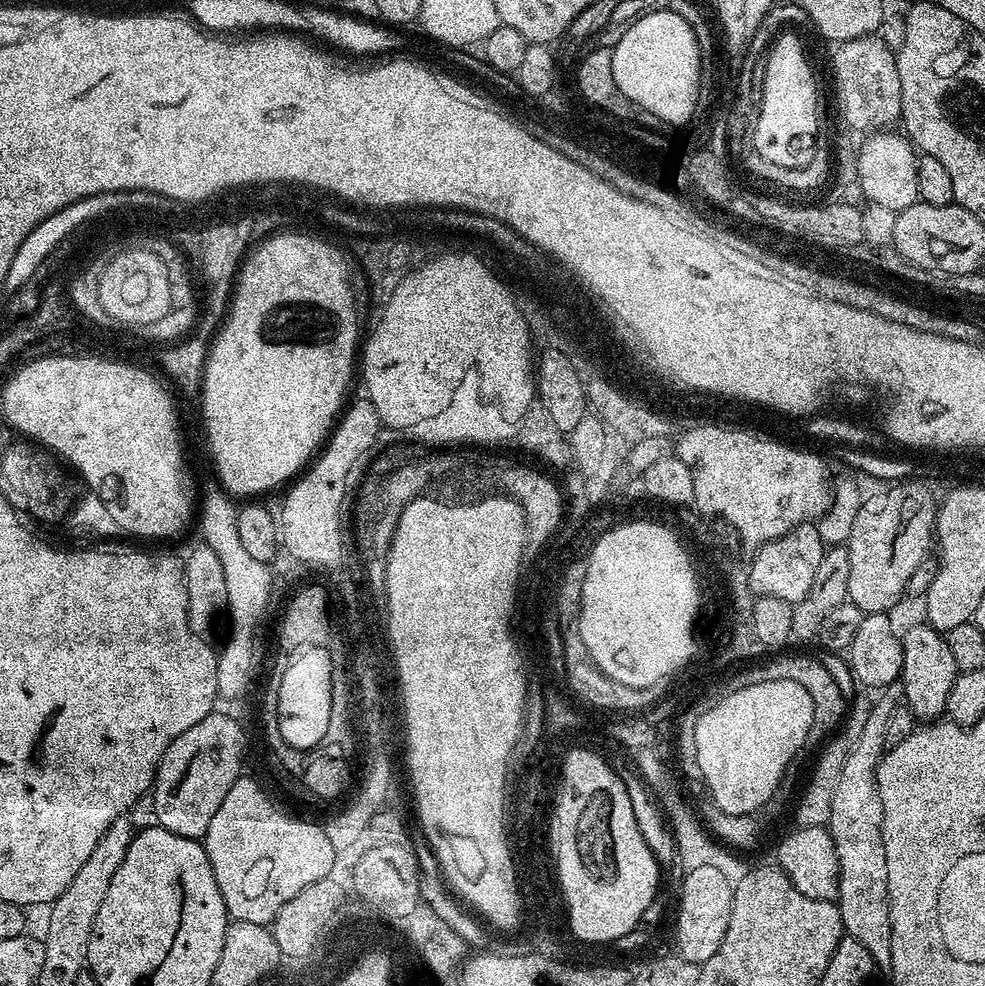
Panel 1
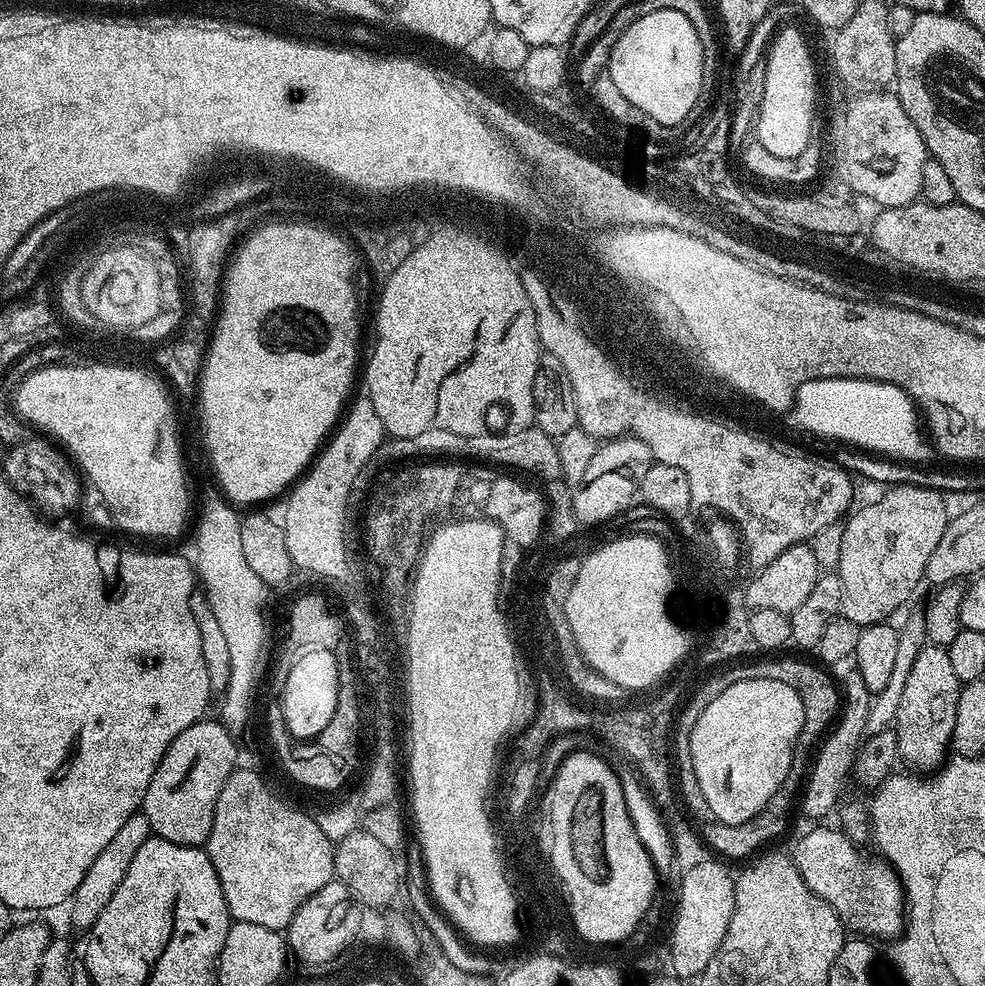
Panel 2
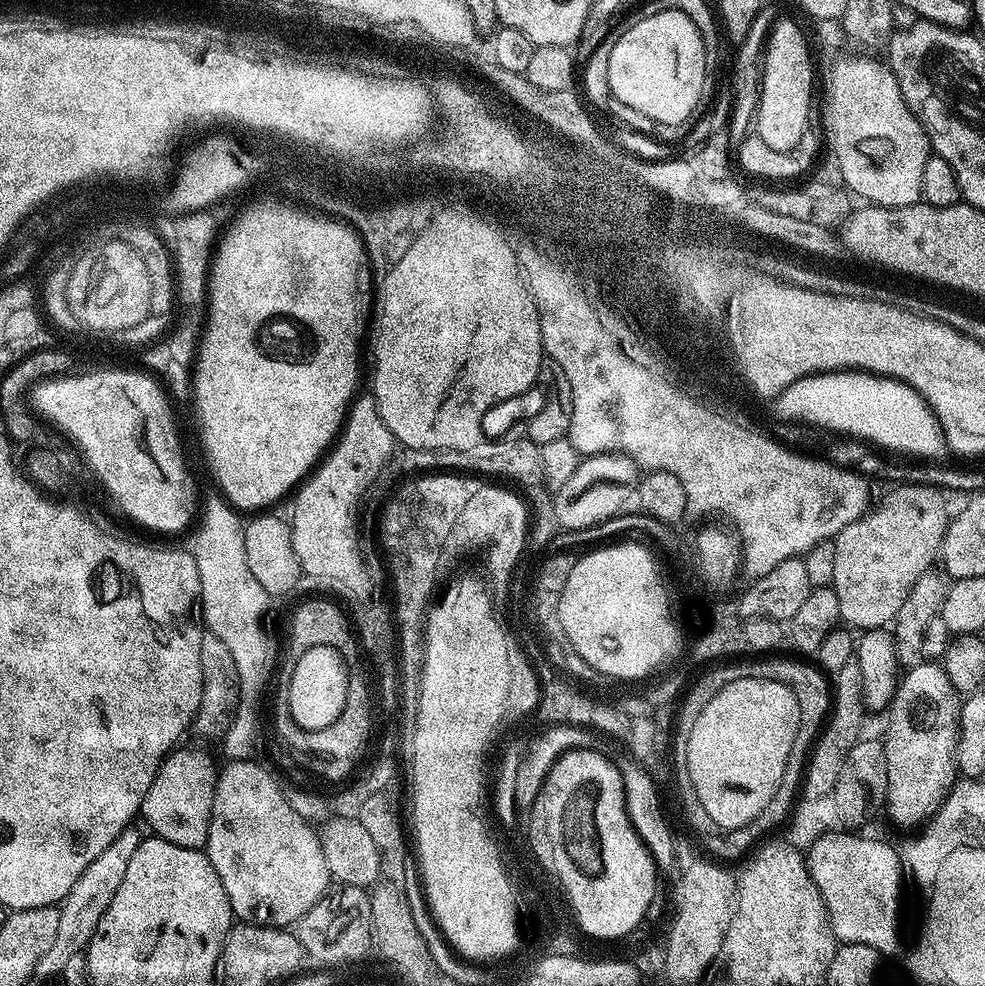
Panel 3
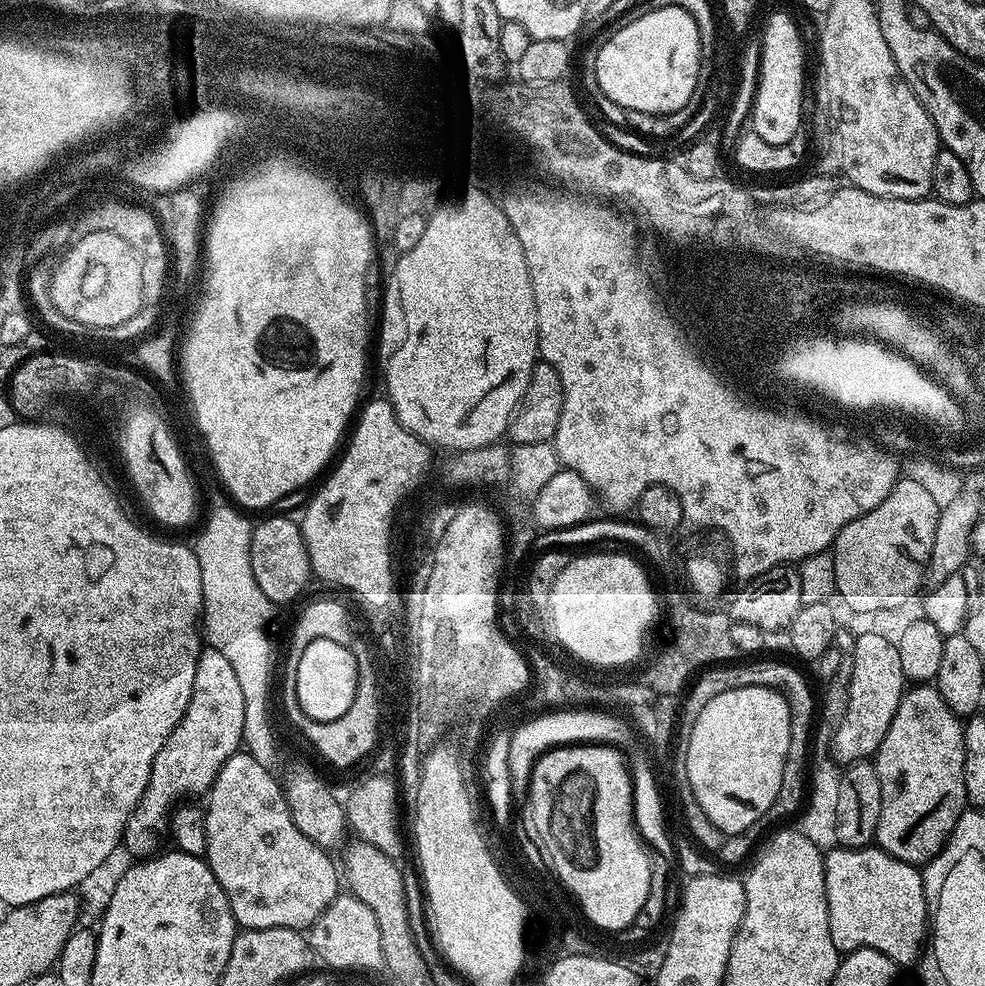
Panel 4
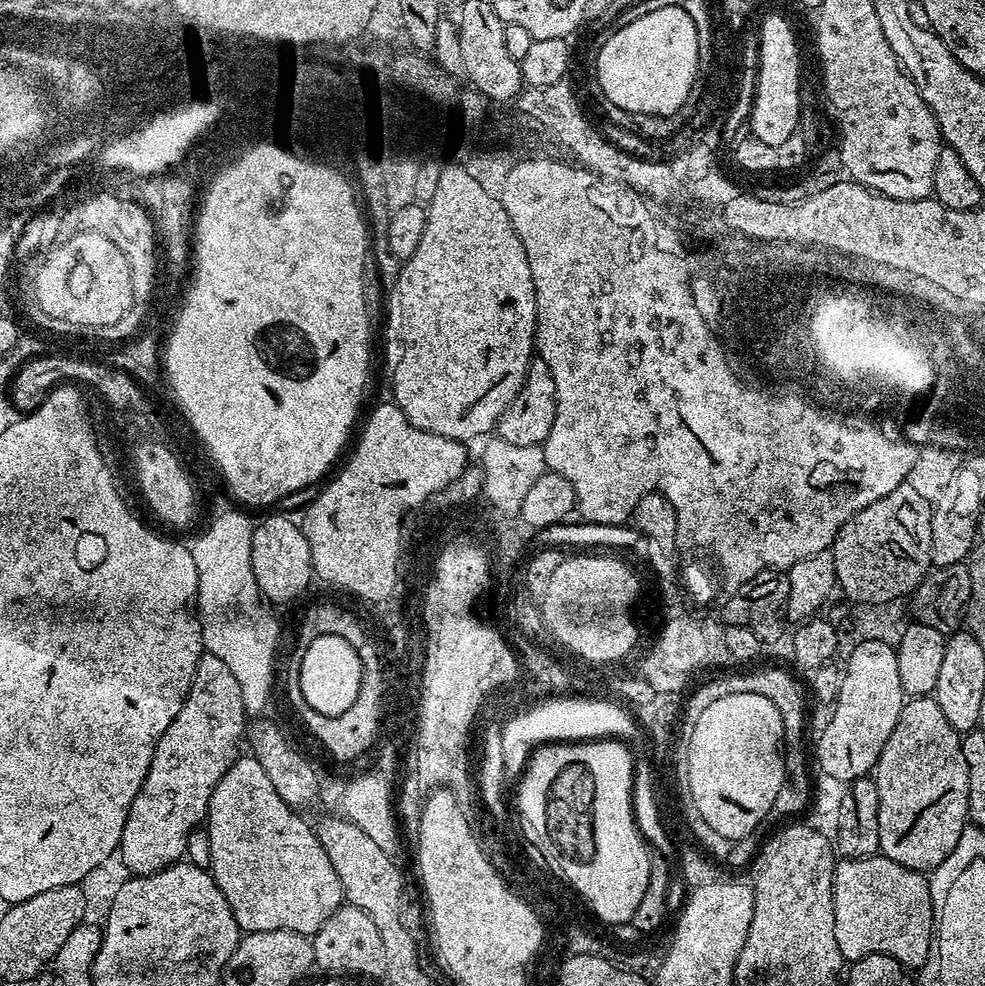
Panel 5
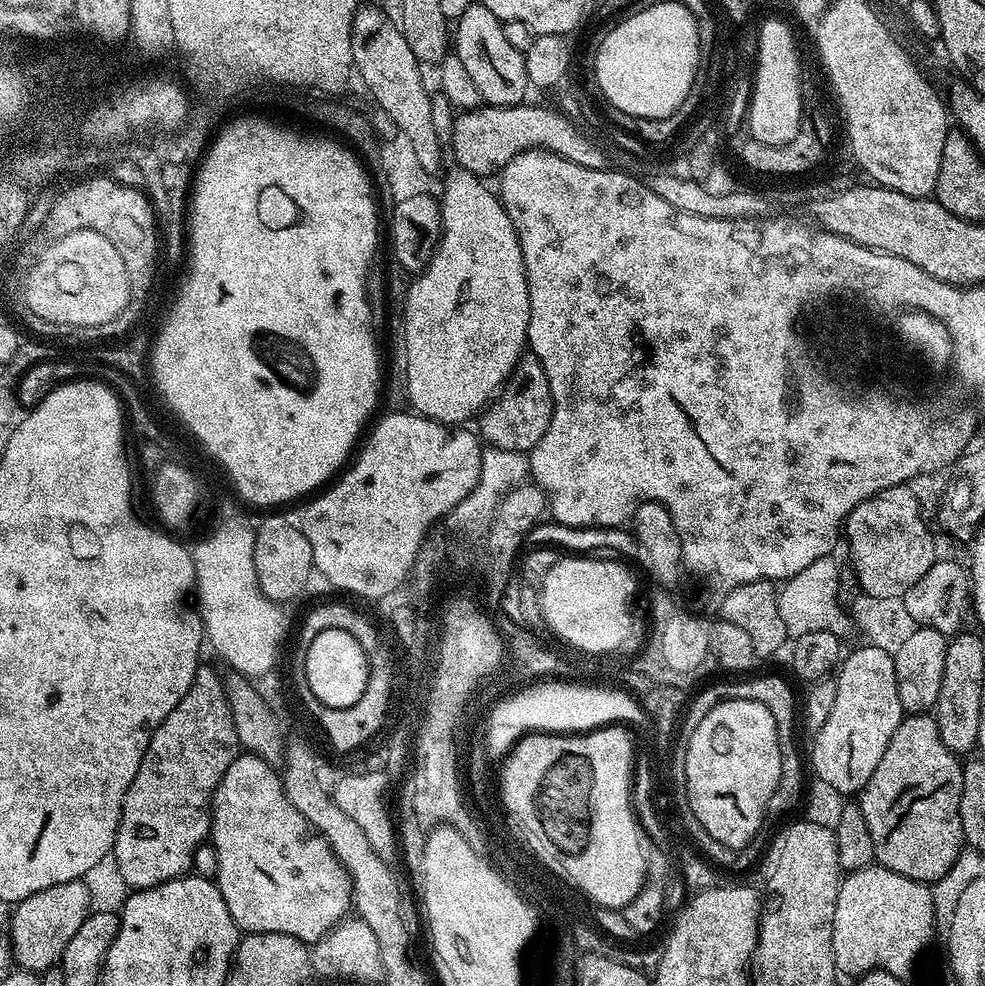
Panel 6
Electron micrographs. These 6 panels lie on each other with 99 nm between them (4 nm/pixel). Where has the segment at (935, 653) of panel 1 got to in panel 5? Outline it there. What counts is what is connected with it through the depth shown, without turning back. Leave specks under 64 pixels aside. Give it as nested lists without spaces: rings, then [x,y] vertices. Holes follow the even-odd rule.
[[[935,695],[913,696],[905,703],[902,714],[898,714],[898,726],[894,734],[886,738],[882,754],[874,769],[876,794],[878,796],[878,842],[879,855],[898,862],[898,866],[915,872],[931,873],[950,858],[950,850],[958,846],[968,818],[968,775],[966,758],[962,755],[961,733],[950,726],[942,706],[938,706]]]

